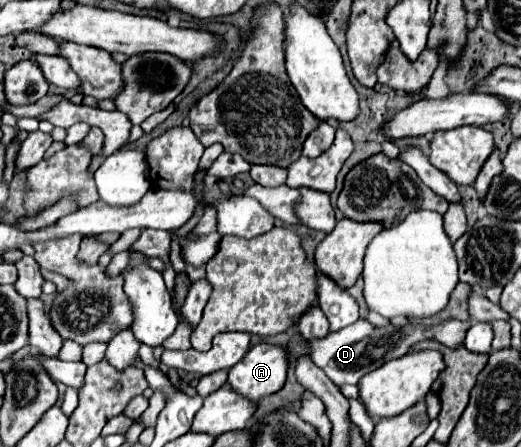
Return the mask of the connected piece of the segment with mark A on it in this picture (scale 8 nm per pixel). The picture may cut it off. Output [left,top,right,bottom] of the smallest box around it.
[228,344,286,402]

